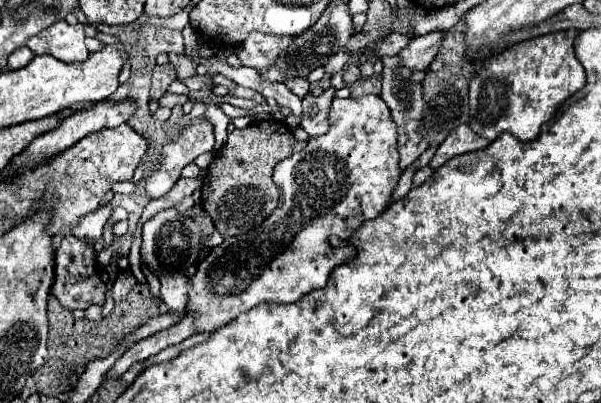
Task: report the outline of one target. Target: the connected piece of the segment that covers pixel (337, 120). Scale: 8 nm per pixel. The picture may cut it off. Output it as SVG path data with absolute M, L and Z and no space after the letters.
M379 95L333 99L329 131L309 139L305 149L275 165L273 181L281 195L273 215L255 231L225 239L219 247L211 249L199 263L197 273L189 279L189 313L195 315L199 331L215 331L263 301L293 303L299 297L325 287L331 271L355 257L355 247L349 243L353 231L391 205L393 189L401 177L399 169L397 125L387 103Z

